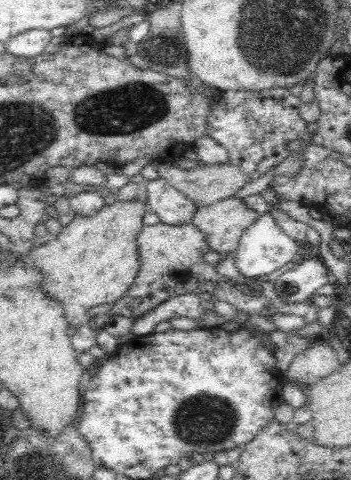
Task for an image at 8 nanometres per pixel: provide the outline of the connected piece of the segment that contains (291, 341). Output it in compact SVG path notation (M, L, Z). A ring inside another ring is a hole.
M275 329L269 332L268 338L277 344L276 351L274 351L275 360L277 361L277 368L279 372L284 374L288 369L290 362L298 355L309 348L313 343L320 342L323 338L297 338L297 336L287 336L285 331Z

